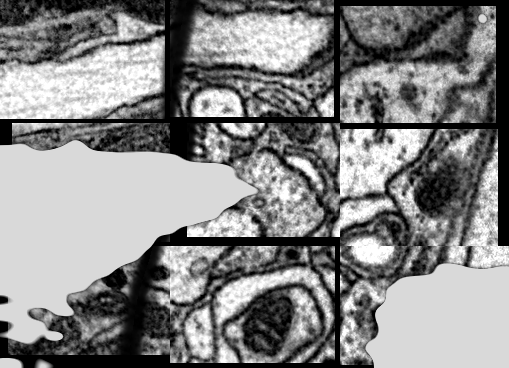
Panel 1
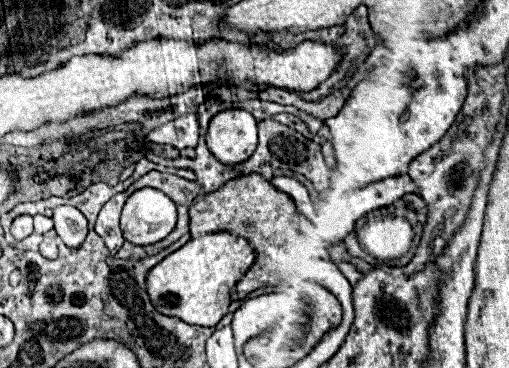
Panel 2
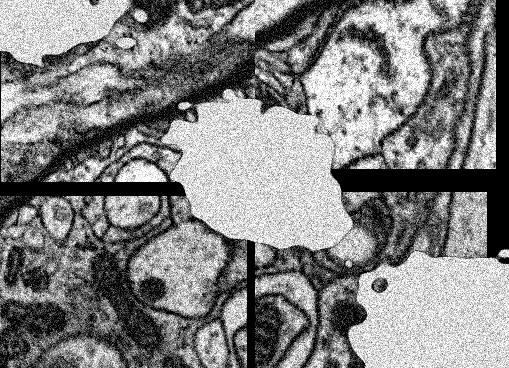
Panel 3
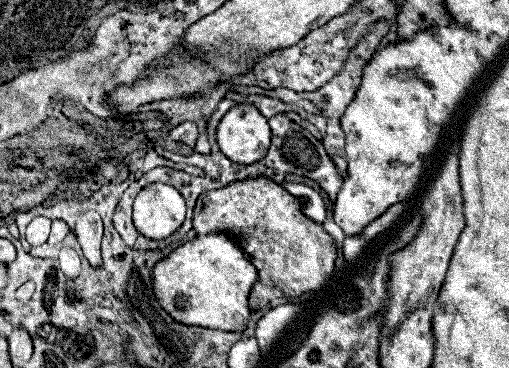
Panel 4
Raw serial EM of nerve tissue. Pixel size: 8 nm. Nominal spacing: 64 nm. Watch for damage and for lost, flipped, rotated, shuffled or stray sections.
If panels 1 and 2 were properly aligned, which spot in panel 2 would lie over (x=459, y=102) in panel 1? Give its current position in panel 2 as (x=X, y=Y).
(x=485, y=87)

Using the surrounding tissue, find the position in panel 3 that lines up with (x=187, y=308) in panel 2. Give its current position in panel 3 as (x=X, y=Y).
(x=176, y=298)

